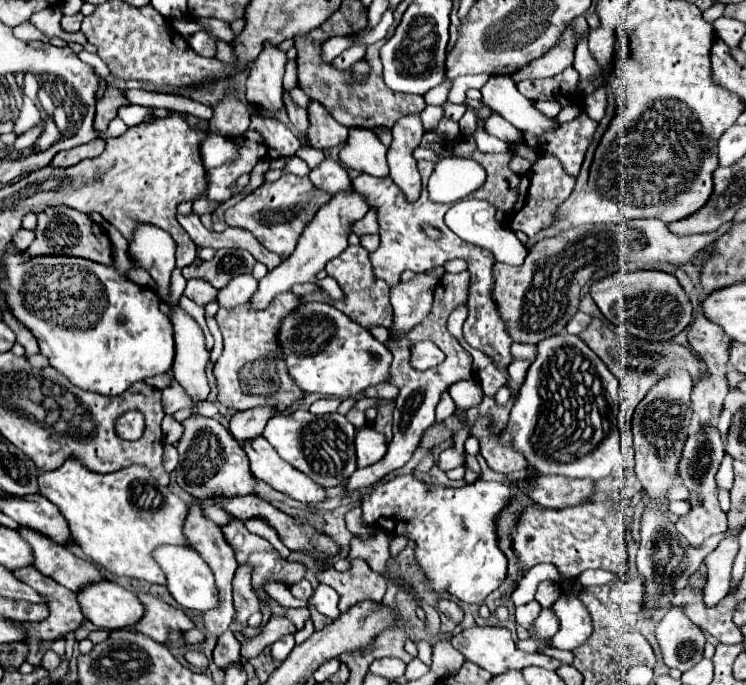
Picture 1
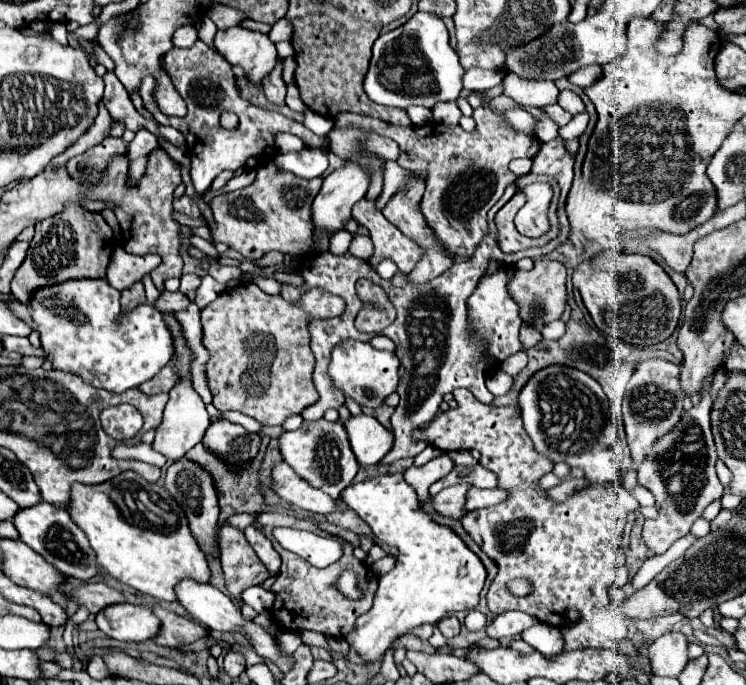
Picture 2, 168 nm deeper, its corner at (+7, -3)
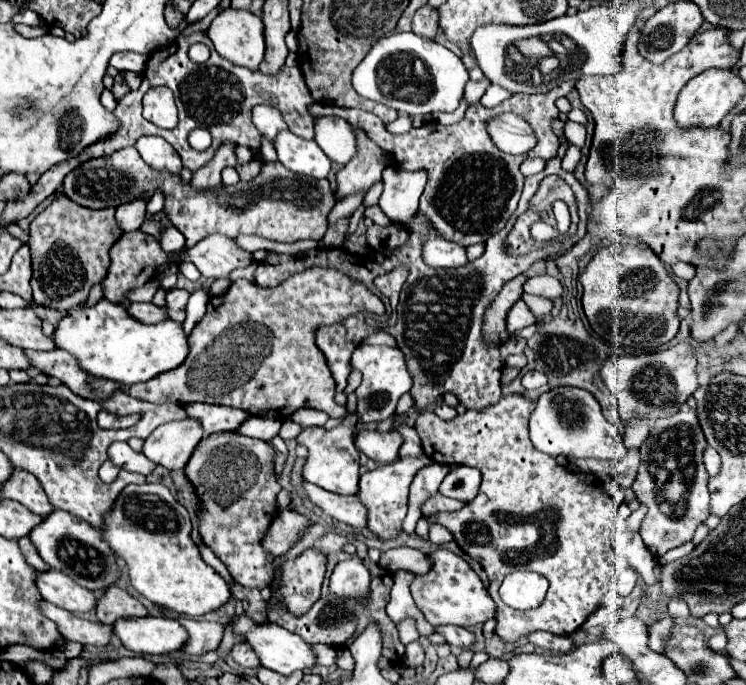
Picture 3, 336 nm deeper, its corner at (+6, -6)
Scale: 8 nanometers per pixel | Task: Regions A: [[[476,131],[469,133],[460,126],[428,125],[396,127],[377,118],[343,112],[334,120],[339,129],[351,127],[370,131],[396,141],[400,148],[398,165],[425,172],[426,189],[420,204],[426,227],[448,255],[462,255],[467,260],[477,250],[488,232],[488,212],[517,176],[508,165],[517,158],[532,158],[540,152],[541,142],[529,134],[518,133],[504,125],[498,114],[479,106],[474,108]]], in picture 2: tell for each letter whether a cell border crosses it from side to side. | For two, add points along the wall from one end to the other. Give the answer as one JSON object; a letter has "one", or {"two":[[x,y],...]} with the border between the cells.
{"A":"one"}

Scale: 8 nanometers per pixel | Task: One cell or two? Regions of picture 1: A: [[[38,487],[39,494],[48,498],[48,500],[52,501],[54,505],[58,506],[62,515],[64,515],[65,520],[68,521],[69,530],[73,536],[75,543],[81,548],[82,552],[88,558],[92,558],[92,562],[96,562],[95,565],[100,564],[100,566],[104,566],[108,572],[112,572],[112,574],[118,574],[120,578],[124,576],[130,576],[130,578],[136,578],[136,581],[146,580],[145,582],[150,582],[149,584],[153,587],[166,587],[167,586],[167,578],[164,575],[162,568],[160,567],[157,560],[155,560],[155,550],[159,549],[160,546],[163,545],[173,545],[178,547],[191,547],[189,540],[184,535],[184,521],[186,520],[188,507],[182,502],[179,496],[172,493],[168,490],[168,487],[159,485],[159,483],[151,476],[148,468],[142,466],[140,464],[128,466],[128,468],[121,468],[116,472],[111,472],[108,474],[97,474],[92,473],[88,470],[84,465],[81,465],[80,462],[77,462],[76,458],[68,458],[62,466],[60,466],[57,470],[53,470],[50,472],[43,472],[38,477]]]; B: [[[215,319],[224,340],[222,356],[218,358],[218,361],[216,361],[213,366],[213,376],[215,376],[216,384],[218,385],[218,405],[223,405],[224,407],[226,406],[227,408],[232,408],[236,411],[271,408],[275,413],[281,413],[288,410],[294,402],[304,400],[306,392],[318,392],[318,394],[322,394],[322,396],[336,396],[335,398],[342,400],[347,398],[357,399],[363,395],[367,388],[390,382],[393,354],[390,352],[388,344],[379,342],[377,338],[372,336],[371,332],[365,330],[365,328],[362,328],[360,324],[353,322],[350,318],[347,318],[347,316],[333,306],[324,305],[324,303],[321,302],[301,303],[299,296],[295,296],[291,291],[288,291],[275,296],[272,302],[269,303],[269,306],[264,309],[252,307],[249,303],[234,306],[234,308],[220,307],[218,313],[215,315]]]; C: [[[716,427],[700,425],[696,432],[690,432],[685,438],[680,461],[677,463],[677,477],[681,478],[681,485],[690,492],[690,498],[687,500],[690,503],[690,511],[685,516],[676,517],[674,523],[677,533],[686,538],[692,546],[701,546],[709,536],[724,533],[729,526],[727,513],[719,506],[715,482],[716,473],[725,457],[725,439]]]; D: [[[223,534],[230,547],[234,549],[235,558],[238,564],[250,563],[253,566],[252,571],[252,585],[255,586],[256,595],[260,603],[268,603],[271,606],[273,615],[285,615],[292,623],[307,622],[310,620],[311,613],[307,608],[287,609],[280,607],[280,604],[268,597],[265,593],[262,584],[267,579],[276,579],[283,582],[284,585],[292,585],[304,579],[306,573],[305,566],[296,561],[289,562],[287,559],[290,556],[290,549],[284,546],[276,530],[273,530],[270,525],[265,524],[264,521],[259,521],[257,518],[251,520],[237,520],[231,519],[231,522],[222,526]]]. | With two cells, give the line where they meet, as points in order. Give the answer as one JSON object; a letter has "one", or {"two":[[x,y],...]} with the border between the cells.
{"A":"one","B":{"two":[[301,303],[281,322],[277,337],[288,372],[293,381],[306,391]]},"C":"one","D":{"two":[[244,521],[243,525],[250,532],[263,537],[281,558],[286,559]]}}

